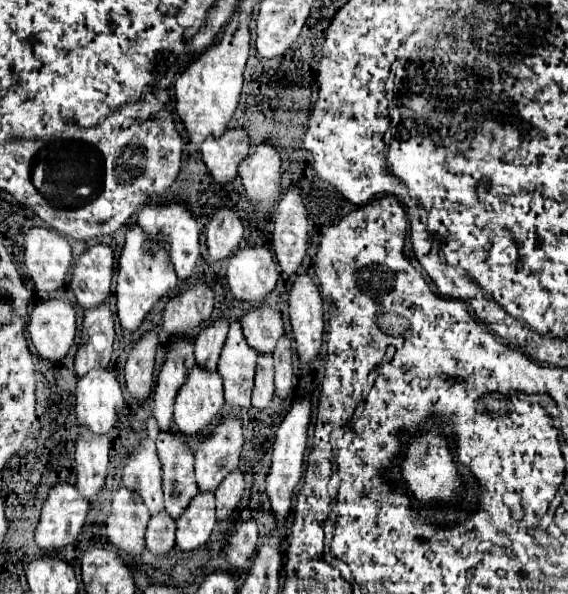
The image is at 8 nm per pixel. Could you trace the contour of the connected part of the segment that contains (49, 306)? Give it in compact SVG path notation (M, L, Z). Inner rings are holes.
M50 298L40 302L30 316L30 340L36 352L50 362L60 362L76 336L76 312L68 298Z

